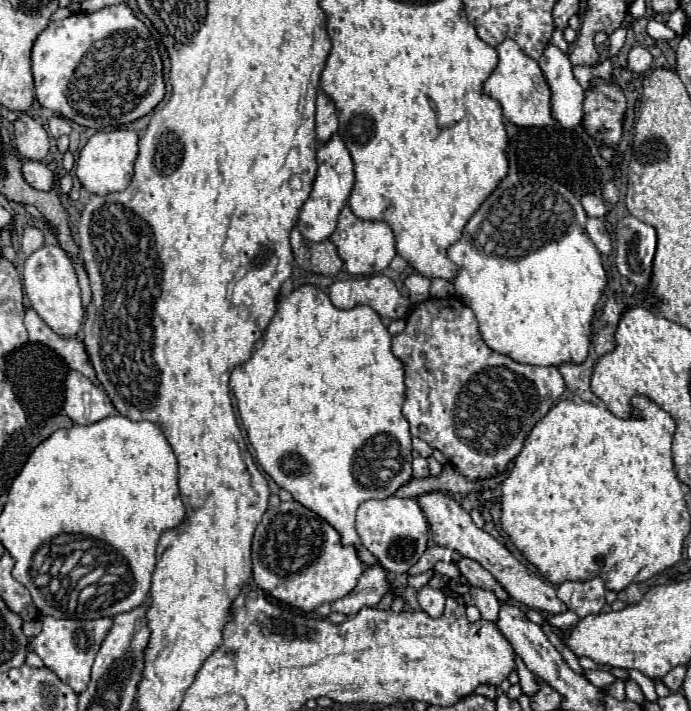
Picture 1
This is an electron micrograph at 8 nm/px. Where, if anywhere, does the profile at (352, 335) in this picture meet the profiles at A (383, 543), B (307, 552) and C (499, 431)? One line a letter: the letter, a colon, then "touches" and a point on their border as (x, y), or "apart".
A: touches (357, 531)
B: touches (333, 528)
C: touches (405, 386)

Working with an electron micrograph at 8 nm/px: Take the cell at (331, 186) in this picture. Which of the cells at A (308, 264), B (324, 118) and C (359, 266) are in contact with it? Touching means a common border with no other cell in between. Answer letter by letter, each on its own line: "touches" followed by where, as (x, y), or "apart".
A: touches (308, 238)
B: touches (328, 140)
C: touches (336, 222)

